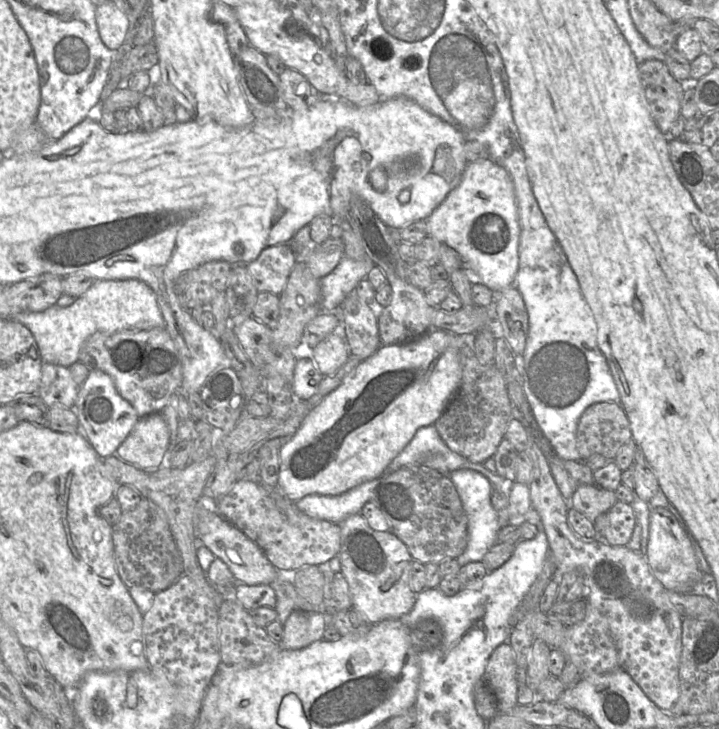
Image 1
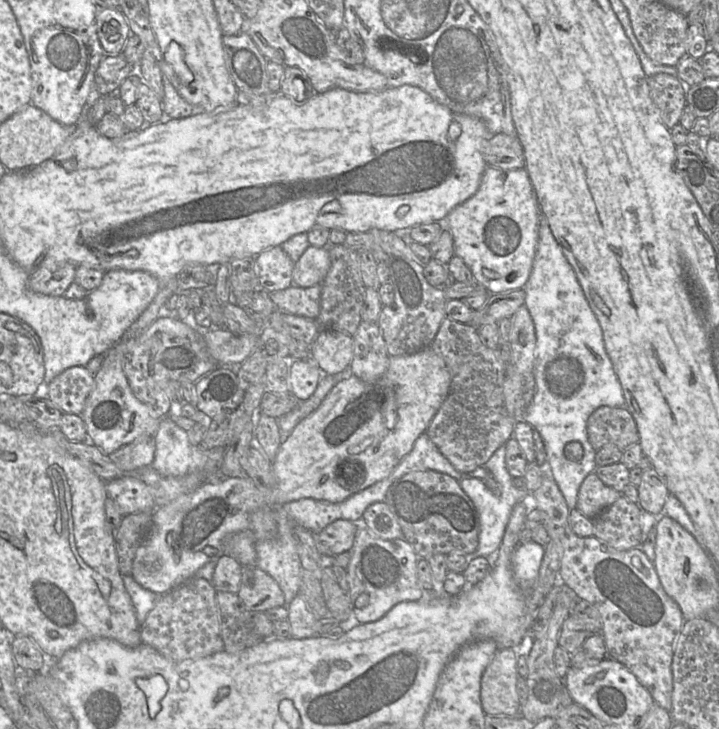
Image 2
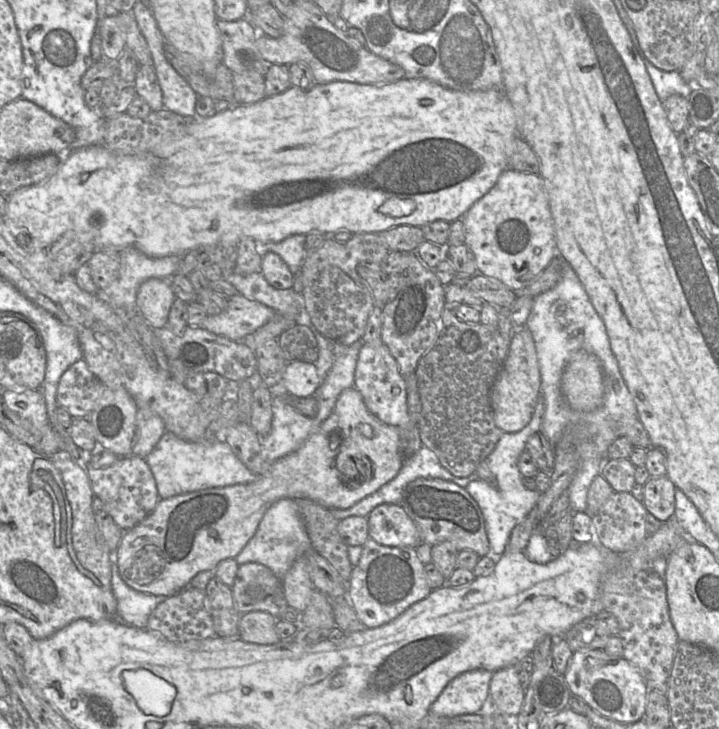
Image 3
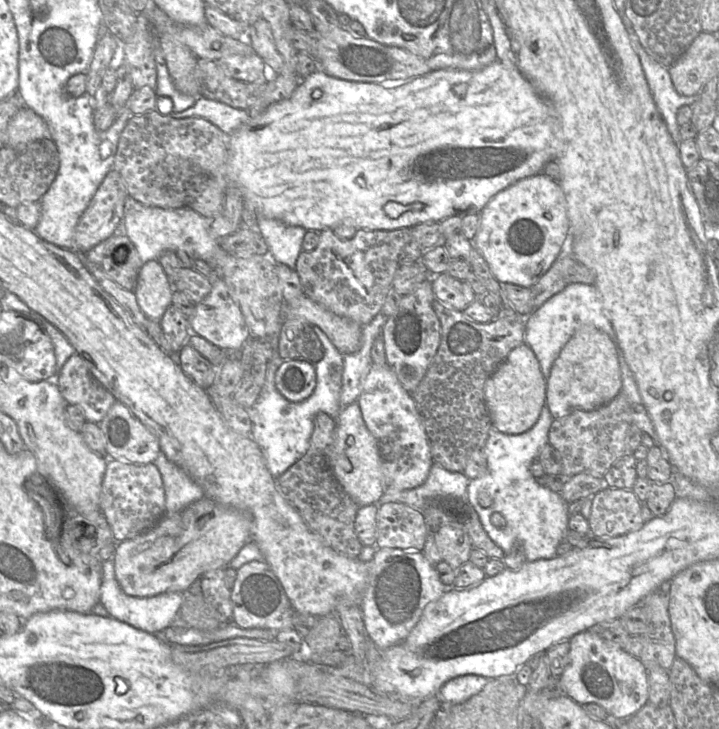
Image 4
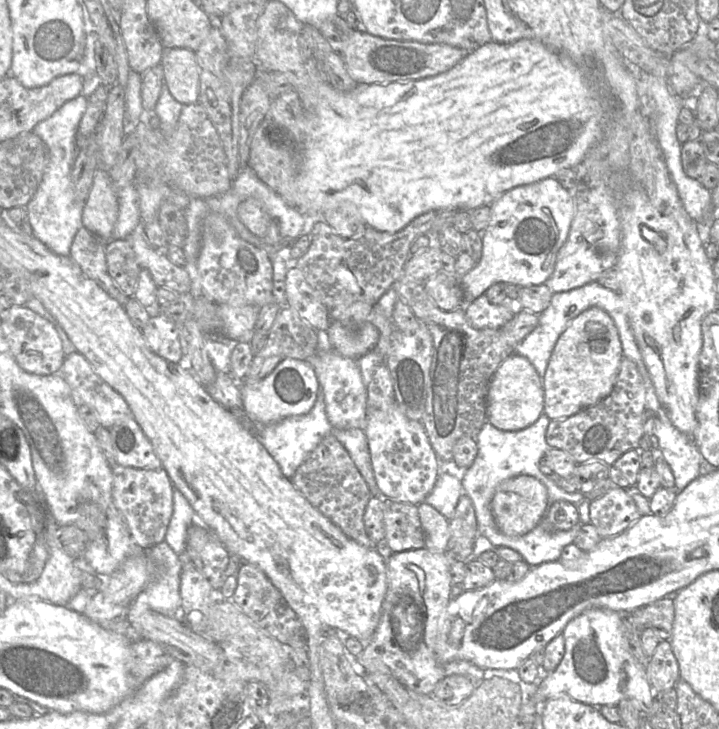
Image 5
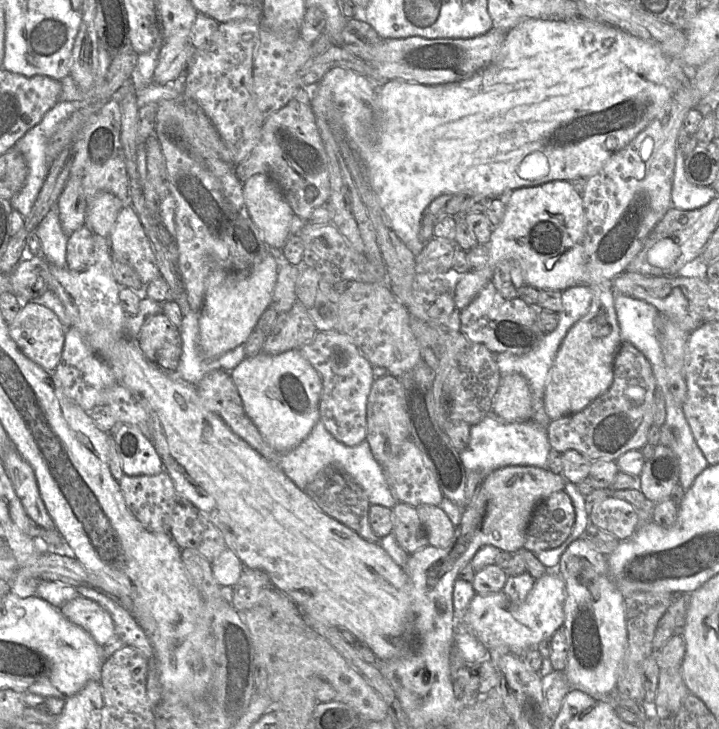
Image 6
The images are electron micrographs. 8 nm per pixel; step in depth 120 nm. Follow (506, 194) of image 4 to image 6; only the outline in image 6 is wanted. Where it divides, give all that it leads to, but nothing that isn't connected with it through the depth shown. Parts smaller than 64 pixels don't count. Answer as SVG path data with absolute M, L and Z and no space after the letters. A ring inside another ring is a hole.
M555 180L536 186L520 187L512 191L506 204L506 211L502 222L495 226L491 234L489 259L485 267L478 271L469 271L464 275L455 277L455 305L459 310L466 308L478 293L492 280L494 270L503 260L512 260L519 265L523 279L527 285L539 290L559 290L576 285L588 285L588 271L584 249L584 236L586 231L586 215L580 195L570 181Z

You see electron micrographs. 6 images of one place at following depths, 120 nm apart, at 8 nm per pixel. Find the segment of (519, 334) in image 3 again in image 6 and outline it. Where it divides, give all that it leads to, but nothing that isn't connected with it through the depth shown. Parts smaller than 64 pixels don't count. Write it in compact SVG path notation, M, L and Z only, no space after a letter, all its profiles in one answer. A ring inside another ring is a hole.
M513 373L501 376L491 413L507 423L532 420L532 392L522 375Z

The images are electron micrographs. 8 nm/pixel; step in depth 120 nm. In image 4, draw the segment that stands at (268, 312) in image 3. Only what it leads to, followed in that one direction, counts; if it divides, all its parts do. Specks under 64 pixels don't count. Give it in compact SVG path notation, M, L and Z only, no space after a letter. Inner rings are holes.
M218 278L210 283L212 287L210 293L203 301L195 304L192 315L187 317L190 332L205 338L224 351L229 353L237 352L249 339L249 329L240 308L233 300L224 280Z

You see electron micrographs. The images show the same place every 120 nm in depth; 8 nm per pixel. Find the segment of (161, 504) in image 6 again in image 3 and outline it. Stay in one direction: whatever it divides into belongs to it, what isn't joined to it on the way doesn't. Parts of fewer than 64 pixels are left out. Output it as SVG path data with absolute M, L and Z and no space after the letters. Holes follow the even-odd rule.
M140 456L120 457L114 464L104 468L87 468L94 496L105 505L116 524L124 531L131 529L143 521L156 507L160 500L154 475L146 462Z

